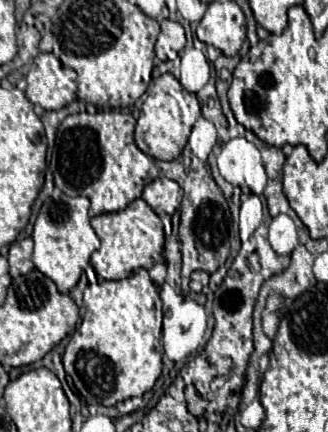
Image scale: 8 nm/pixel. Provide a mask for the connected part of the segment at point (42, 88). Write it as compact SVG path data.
M41 53L31 64L31 70L27 74L27 98L33 102L33 104L39 104L43 110L59 110L63 108L65 104L73 102L77 96L77 80L75 80L75 74L71 76L73 72L71 70L65 70L63 64L52 53Z

